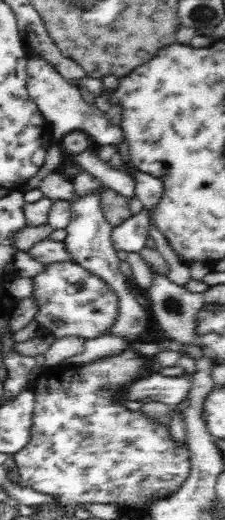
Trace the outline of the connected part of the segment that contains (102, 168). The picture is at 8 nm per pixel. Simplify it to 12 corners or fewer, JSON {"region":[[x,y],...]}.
{"region":[[92,151],[71,155],[84,171],[108,189],[136,196],[128,171],[121,171]]}

